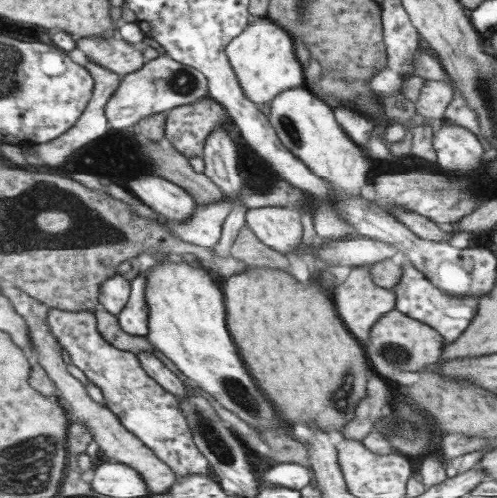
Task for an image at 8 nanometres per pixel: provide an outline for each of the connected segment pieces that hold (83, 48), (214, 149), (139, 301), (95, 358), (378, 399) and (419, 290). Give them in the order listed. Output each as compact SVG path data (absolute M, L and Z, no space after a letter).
M117 35L108 38L74 39L74 46L79 52L83 52L86 60L99 64L105 70L111 70L119 77L136 72L144 64L142 44L133 47Z
M217 124L204 140L201 150L203 174L215 183L224 196L239 196L241 178L235 174L239 160L235 158L236 147L227 131Z
M144 274L131 275L131 296L128 298L127 305L116 315L117 324L123 332L133 336L146 336L146 307L143 298Z
M50 309L45 320L60 348L67 352L71 363L84 374L86 380L100 389L104 406L127 432L143 442L153 452L153 456L167 464L174 474L182 477L209 474L208 459L196 446L179 400L175 395L165 392L147 372L143 372L143 367L133 353L115 350L103 342L95 330L93 316L89 311Z
M378 373L368 374L367 386L368 393L357 405L356 417L341 430L346 439L362 441L362 437L373 430L377 420L385 416L387 406L391 402L391 392L387 390Z
M407 260L400 262L402 263L402 276L393 287L396 290L396 310L407 315L408 318L433 327L433 330L443 336L444 342L457 340L457 337L465 332L469 324L472 324L472 319L476 317L479 298L477 296L461 298L461 296L445 294L435 284L431 284L431 280L427 280L421 271L410 266Z

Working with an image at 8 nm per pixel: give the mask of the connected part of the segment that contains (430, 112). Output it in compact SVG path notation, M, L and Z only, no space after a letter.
M425 79L417 95L417 101L414 102L417 114L424 116L426 120L443 120L444 110L453 98L453 91L447 79Z

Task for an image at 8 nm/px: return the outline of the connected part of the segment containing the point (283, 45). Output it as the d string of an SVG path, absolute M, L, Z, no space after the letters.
M254 18L239 37L228 43L226 54L244 94L257 106L273 100L273 96L277 96L279 92L299 87L301 84L301 68L293 56L291 35L283 27L277 26L272 19Z

